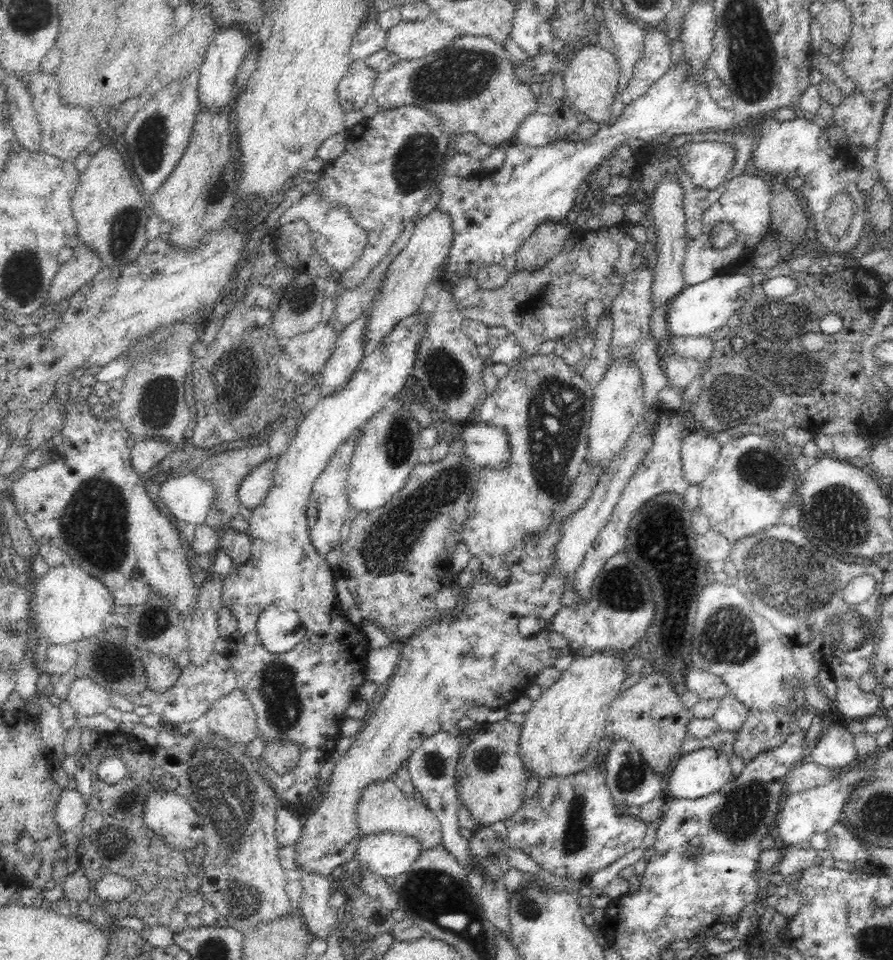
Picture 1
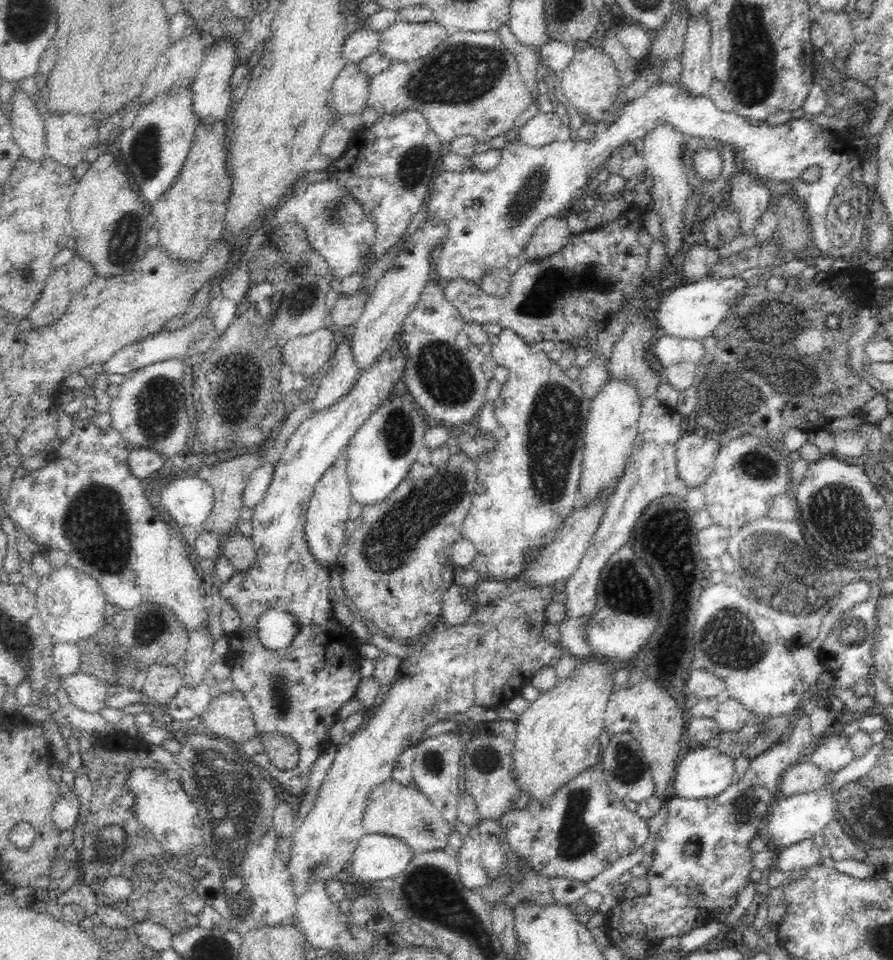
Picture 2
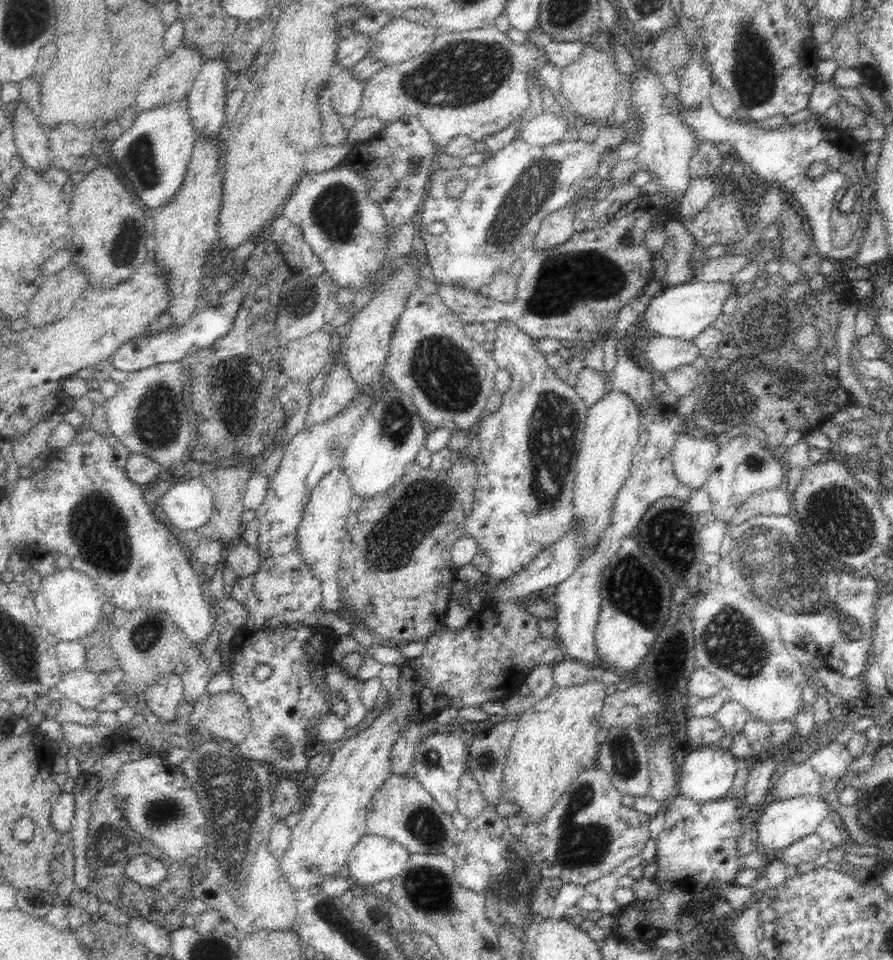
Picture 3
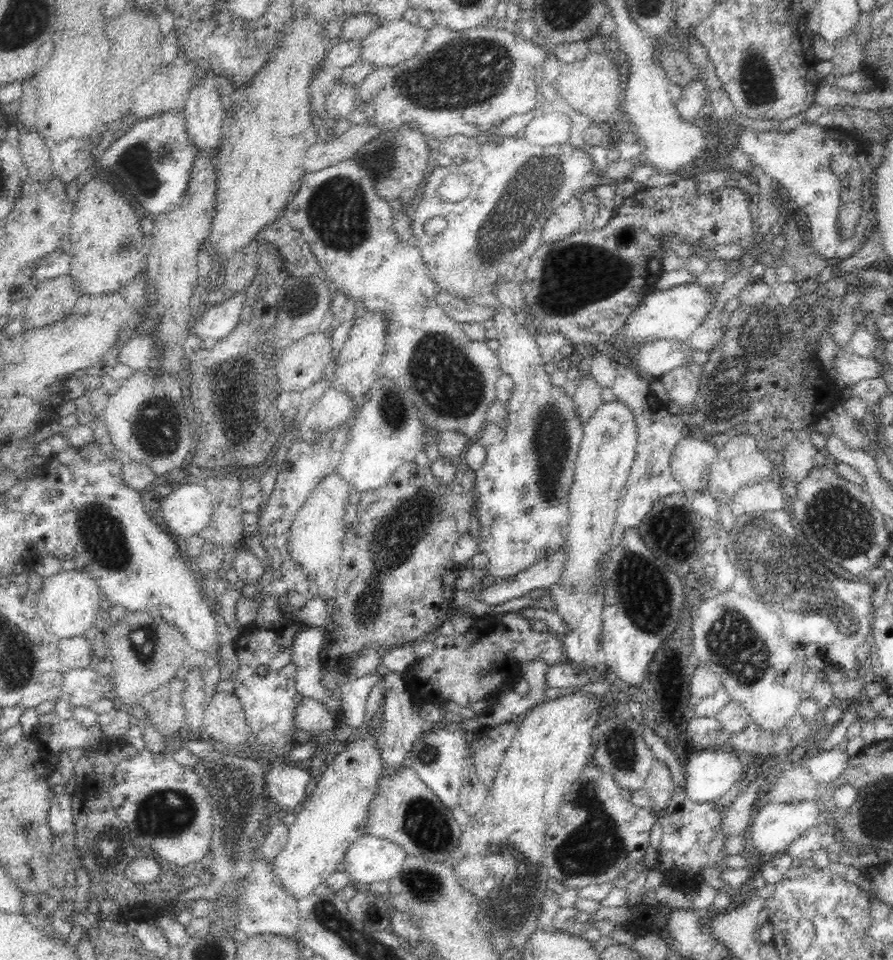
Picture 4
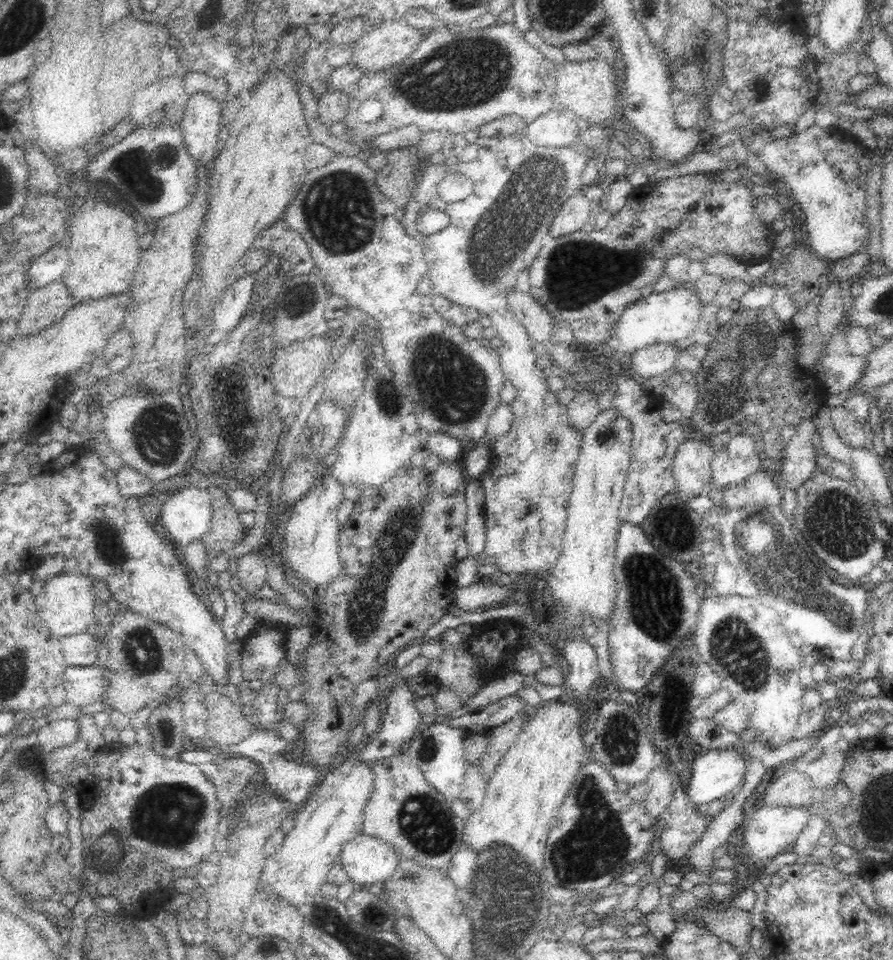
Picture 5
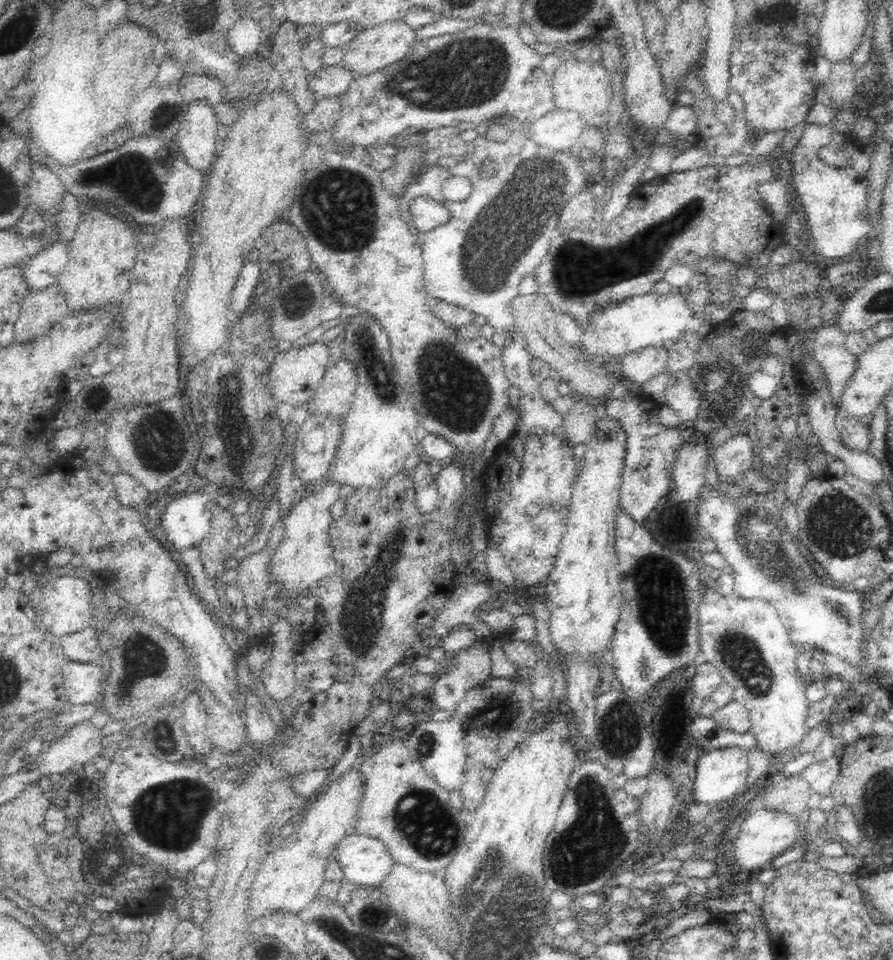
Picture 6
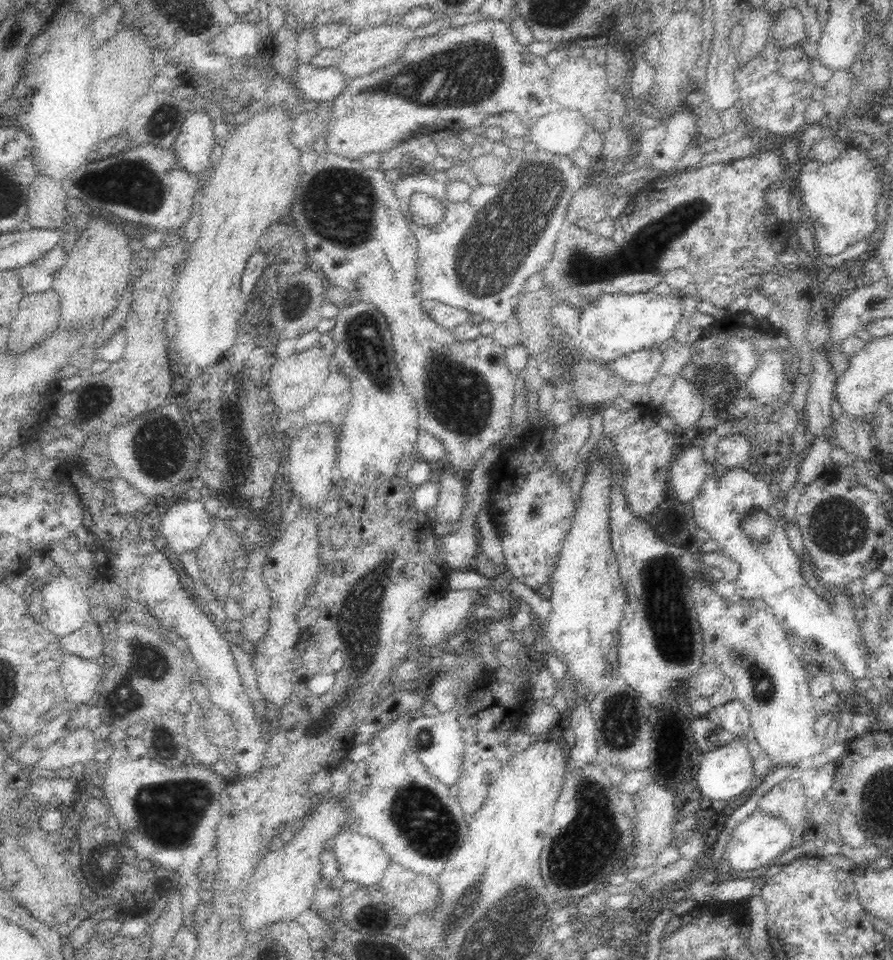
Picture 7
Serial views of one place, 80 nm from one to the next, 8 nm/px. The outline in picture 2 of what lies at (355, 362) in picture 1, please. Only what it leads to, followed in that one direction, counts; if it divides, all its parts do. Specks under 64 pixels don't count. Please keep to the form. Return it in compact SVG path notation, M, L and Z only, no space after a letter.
M351 326L345 341L334 347L332 363L322 376L315 399L312 401L312 414L322 412L340 398L344 398L358 378L359 370L350 348L352 333Z

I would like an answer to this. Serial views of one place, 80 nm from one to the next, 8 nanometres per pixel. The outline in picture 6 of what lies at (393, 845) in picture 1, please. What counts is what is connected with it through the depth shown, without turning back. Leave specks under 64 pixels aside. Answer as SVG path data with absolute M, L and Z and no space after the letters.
M356 834L345 836L336 847L336 856L334 856L342 867L345 880L354 883L357 888L369 887L376 892L380 892L380 884L390 872L394 860L388 852L386 845L378 839L370 838L366 835Z

